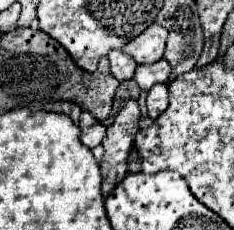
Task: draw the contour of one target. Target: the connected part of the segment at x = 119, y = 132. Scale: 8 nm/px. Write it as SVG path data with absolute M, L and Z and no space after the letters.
M127 101L125 107L115 117L113 125L107 127L107 135L103 139L105 155L101 159L101 175L103 175L103 197L119 185L127 175L127 155L133 149L133 137L139 131L139 105L137 101Z

